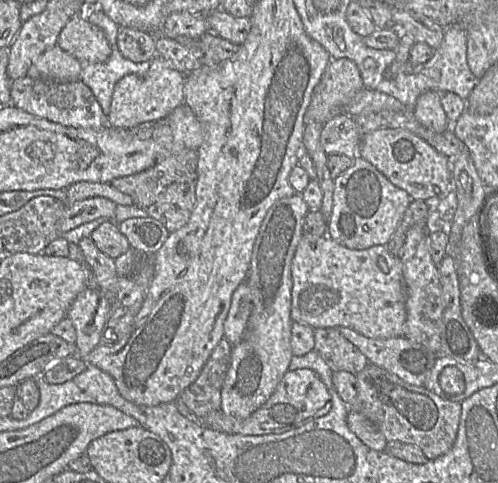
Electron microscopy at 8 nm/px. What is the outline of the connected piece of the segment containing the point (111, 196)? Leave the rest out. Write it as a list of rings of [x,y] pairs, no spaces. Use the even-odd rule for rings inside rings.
[[[81,181],[68,186],[65,190],[65,205],[93,197],[104,197],[118,205],[133,205],[133,200],[129,195],[116,190],[110,183]]]

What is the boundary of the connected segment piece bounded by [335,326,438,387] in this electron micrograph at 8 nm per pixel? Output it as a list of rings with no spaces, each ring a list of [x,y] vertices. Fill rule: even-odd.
[[[341,326],[335,328],[365,355],[368,363],[376,365],[414,386],[424,387],[424,383],[438,357],[424,346],[405,337],[368,338],[351,328]]]

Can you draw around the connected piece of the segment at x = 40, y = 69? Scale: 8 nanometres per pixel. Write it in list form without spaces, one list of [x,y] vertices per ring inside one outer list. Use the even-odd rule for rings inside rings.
[[[55,45],[33,61],[27,76],[69,82],[80,79],[81,68],[80,62],[74,56]]]

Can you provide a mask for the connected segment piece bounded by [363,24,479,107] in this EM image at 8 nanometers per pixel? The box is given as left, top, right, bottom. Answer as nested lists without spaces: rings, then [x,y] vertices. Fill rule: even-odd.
[[[453,24],[444,31],[444,37],[430,60],[425,63],[413,65],[409,60],[401,67],[398,74],[391,79],[384,76],[385,69],[395,60],[396,51],[394,49],[367,49],[369,58],[364,65],[364,87],[390,95],[404,104],[406,107],[414,107],[418,97],[427,91],[452,92],[466,101],[477,85],[477,79],[471,72],[467,63],[467,35],[466,28],[459,24]],[[375,66],[373,82],[370,80],[369,70]]]

